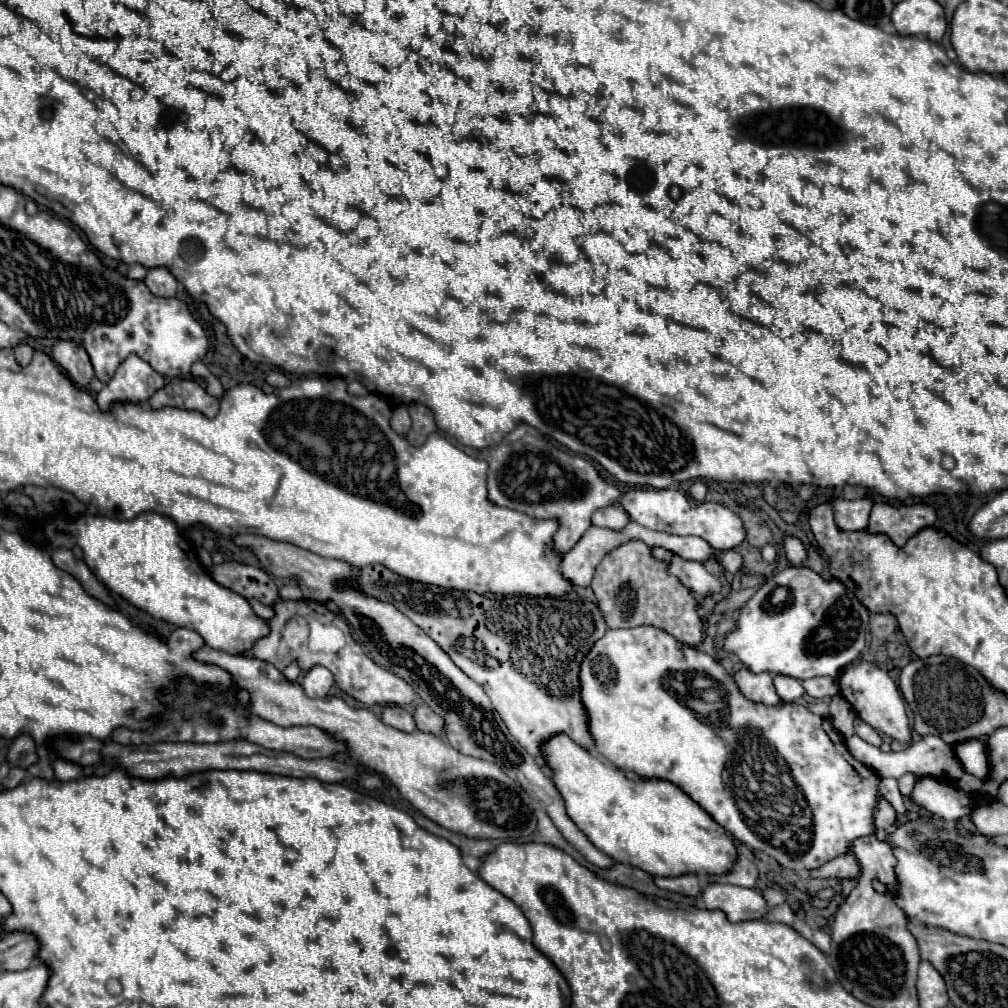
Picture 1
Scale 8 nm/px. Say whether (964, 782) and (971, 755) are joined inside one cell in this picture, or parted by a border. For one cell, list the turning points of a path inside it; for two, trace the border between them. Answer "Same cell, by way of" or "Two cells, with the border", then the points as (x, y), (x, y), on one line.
Two cells, with the border (965, 772), (971, 773), (972, 775), (974, 775), (974, 777), (978, 777), (978, 779), (984, 780)

